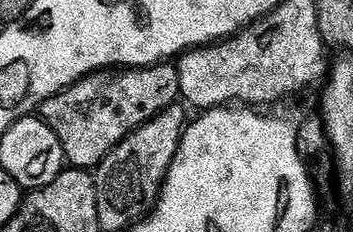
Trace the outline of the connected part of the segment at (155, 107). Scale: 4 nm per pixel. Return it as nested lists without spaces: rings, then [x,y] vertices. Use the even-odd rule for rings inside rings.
[[[176,63],[153,64],[149,68],[122,68],[93,72],[41,103],[41,119],[55,130],[59,146],[72,167],[95,170],[139,126],[151,122],[163,110],[178,103],[179,74]]]

